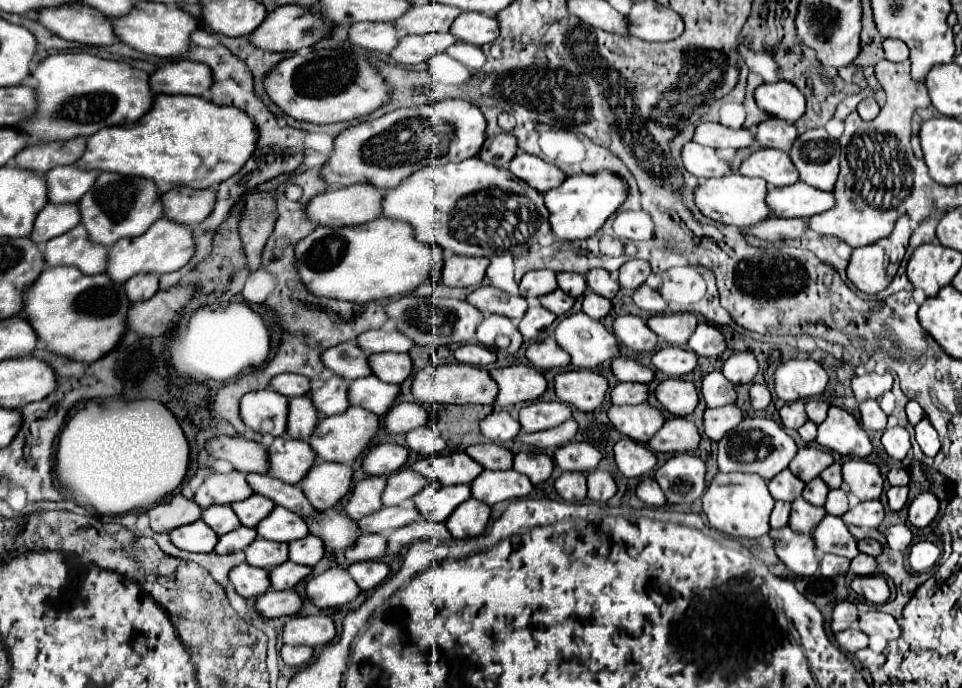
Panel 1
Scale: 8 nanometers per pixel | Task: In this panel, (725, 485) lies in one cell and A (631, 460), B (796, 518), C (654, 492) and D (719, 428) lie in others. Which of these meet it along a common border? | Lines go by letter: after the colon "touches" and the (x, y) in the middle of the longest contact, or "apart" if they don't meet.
A: apart
B: apart
C: apart
D: apart

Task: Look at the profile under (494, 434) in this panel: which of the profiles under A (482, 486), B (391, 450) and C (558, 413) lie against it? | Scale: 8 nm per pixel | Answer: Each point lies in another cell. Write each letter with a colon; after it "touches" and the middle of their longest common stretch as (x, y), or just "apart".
A: apart
B: apart
C: touches (519, 422)

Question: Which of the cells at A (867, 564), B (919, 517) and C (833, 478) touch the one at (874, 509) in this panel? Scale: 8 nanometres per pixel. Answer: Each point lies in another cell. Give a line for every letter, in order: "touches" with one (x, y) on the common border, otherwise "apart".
A: apart
B: apart
C: apart

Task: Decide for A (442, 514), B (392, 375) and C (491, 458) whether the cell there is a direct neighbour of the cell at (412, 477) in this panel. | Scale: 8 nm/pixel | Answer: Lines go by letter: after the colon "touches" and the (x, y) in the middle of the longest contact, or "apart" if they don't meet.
A: touches (422, 488)
B: apart
C: apart

